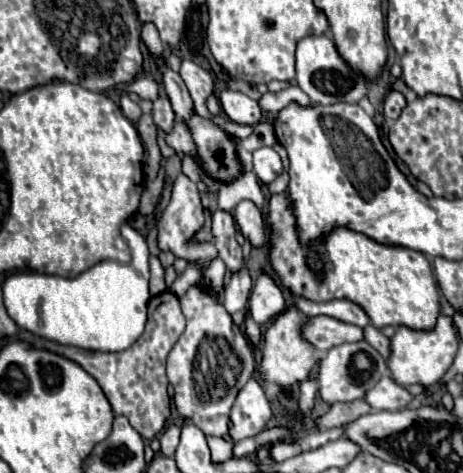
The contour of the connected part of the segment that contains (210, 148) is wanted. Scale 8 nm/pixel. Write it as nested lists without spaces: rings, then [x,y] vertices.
[[[197,113],[189,119],[187,125],[189,125],[191,135],[195,139],[195,145],[197,145],[197,151],[199,151],[199,159],[201,159],[201,165],[205,167],[205,171],[217,181],[233,181],[233,179],[237,179],[241,175],[241,163],[237,161],[235,143],[231,139],[231,135],[225,133],[221,127],[217,127],[213,121],[199,117]]]

